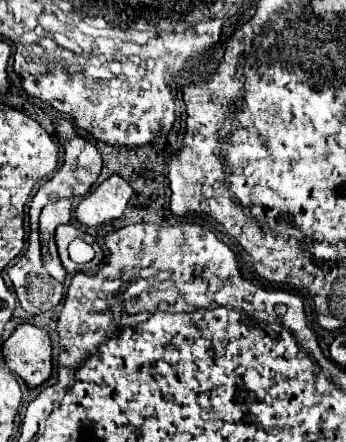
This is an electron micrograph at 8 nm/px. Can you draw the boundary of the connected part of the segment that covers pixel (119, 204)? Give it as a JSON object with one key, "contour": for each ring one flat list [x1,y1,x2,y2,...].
{"contour":[[111,175,93,193,83,197,83,201,75,209,75,215,81,225,87,227,103,225,123,215,131,195,133,195,131,185,119,175]]}

